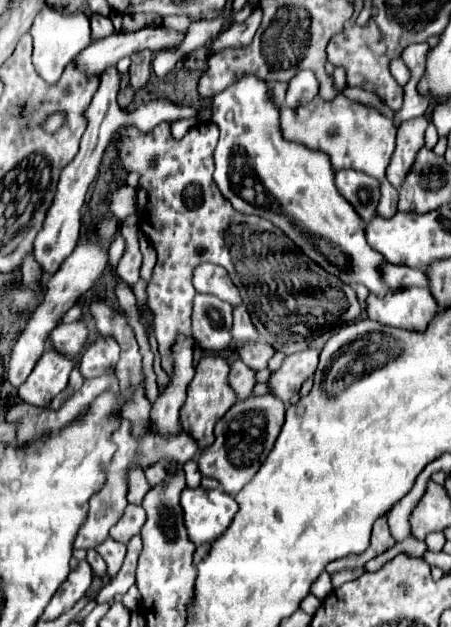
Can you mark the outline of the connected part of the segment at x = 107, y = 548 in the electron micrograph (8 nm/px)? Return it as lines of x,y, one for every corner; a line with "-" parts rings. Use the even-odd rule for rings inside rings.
107,538
103,544
97,546
99,554
103,556
103,560
107,562
107,576
115,578
115,574
119,572
123,558
125,558
125,544
115,542
113,538

